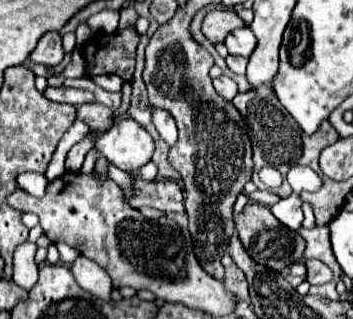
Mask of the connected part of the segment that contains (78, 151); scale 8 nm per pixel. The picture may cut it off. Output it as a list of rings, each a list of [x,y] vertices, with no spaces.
[[[87,135],[81,143],[73,145],[73,149],[69,151],[67,161],[65,161],[65,169],[71,171],[71,173],[77,173],[77,171],[81,169],[81,165],[83,165],[85,155],[87,155],[91,149],[93,149],[93,139],[91,139],[91,135]]]

